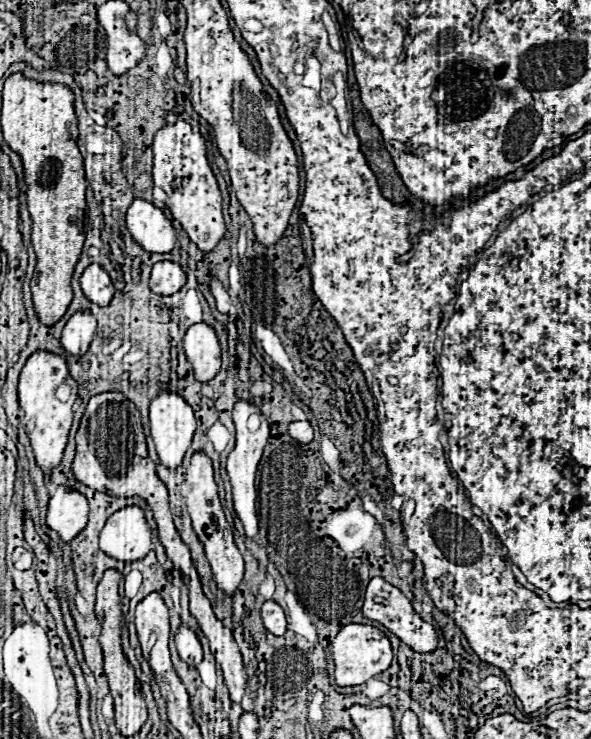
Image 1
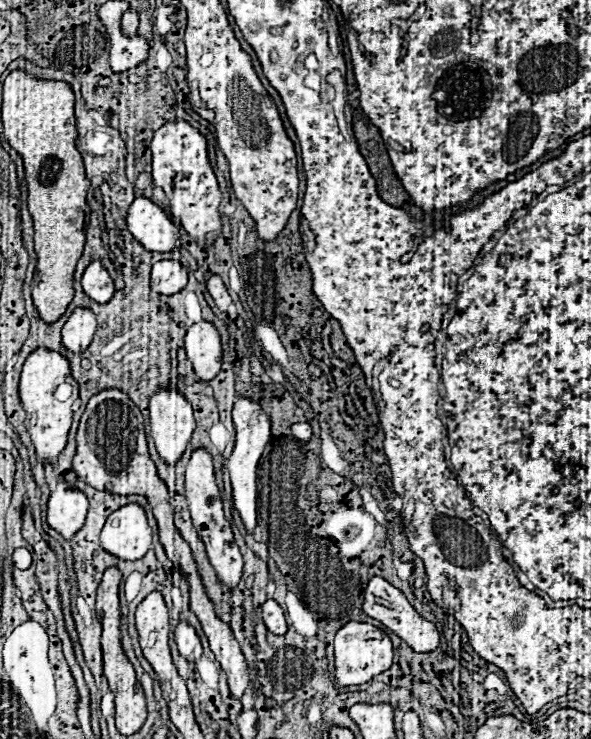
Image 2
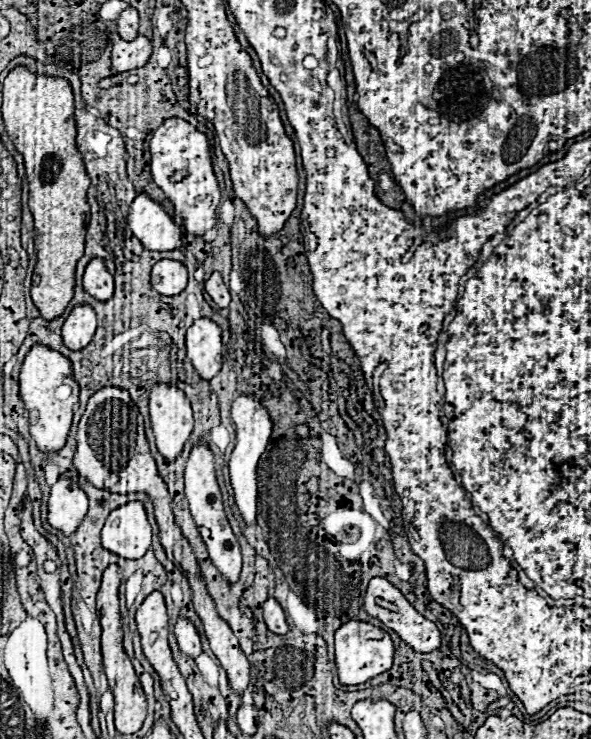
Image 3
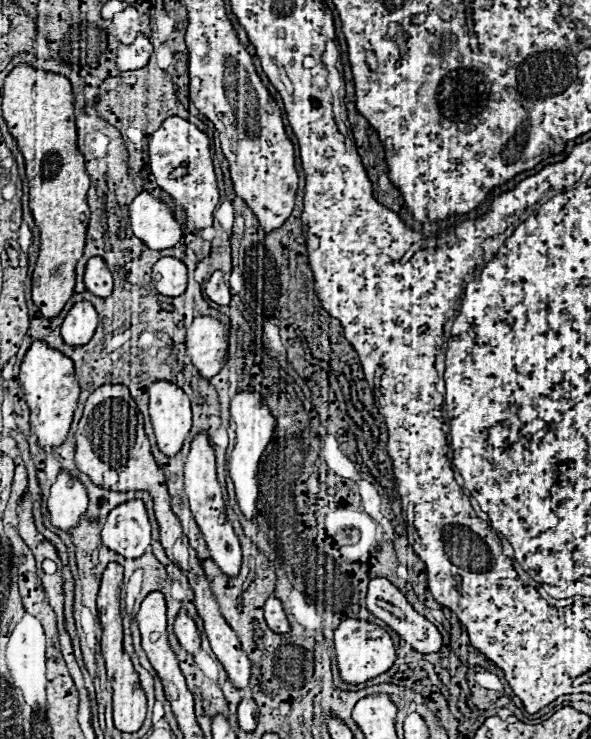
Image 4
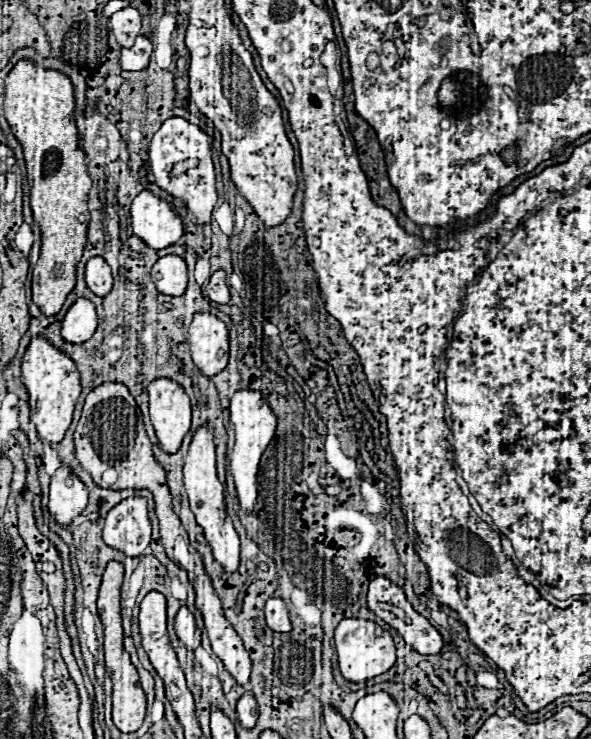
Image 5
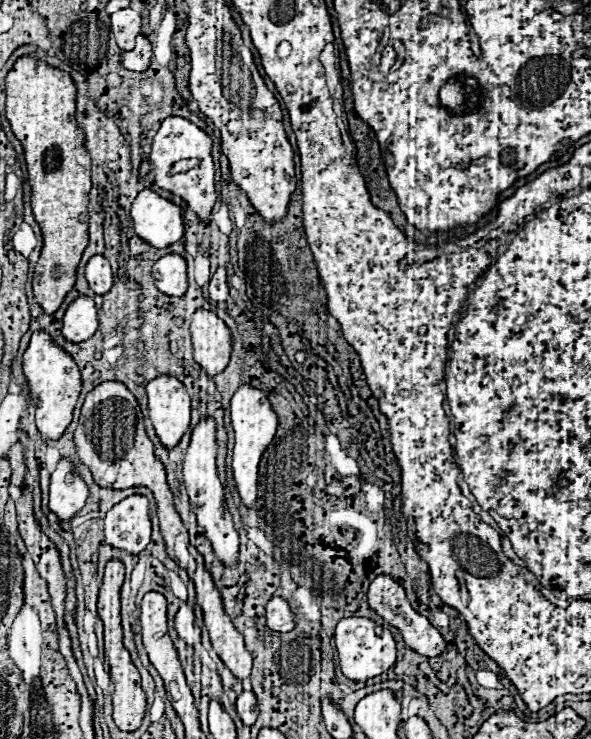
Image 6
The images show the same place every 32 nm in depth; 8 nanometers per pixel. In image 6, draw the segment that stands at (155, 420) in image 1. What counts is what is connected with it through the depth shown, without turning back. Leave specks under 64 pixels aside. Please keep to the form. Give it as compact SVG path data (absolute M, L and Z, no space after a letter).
M158 376L146 384L150 420L166 448L174 448L190 426L190 396L182 382Z

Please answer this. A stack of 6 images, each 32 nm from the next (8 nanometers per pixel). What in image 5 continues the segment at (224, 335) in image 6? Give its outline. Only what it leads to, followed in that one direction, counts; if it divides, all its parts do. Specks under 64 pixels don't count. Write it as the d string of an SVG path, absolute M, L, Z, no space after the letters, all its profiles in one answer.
M210 312L194 314L190 326L190 354L206 376L220 374L228 364L230 340L226 324Z

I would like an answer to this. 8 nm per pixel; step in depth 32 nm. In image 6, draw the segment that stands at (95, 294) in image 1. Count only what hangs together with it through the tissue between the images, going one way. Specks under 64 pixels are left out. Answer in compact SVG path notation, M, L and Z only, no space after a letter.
M92 256L86 264L86 280L96 294L104 294L112 286L112 270L104 256Z

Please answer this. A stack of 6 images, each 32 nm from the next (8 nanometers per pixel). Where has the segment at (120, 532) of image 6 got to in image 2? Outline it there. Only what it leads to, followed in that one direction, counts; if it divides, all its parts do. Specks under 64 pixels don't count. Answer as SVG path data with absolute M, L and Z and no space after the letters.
M126 504L114 510L100 534L106 552L120 560L140 560L152 548L152 528L140 504Z

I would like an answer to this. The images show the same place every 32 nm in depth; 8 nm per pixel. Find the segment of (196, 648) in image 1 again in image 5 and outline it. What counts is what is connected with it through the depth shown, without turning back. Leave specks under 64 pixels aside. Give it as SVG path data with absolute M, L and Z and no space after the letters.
M182 606L176 614L176 622L174 622L174 630L178 634L178 638L186 644L188 650L196 650L196 646L200 646L200 630L194 622L194 616L192 612Z

